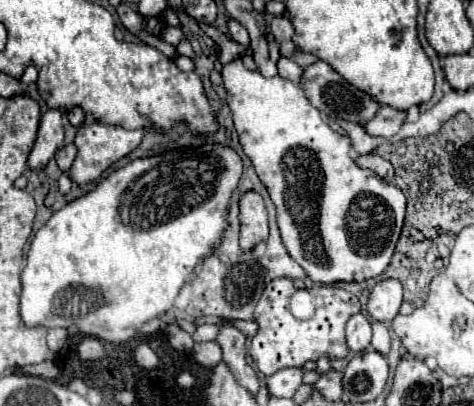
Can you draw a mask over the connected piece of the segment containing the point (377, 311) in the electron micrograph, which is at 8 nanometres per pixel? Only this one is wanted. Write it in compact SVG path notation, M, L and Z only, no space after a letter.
M384 279L376 283L376 287L372 289L366 307L374 321L386 323L398 315L400 305L402 305L402 285L398 283L398 279Z

